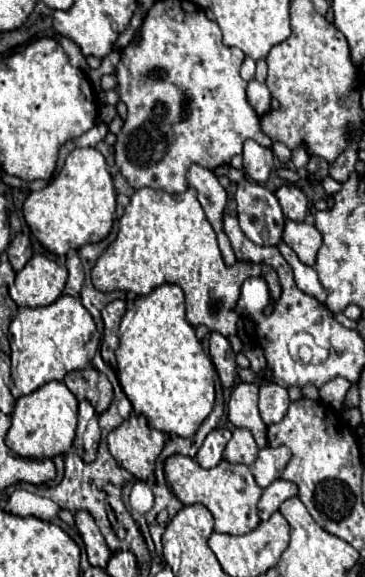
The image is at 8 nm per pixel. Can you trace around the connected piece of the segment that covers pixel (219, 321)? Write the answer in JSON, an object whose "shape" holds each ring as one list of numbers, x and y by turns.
{"shape":[[189,187,181,195,169,195,159,189,137,189,131,197,131,203,125,207,125,213,119,221,119,233,115,241,101,253,97,259,91,277,93,285,99,291,133,291,137,295,149,295,155,287,163,283,175,283,183,289,185,293,185,305,187,305,187,321,197,327,205,325,209,331,221,333,223,337,235,335,237,333,237,321,239,315,233,311,239,299,239,289,241,283,247,277,261,276,267,281,271,299,277,301,281,295,281,287,276,271,267,265,249,263,249,261,237,261,235,265,227,265,221,257,221,251,217,247,217,235,207,221,203,207,197,201,197,191]]}

